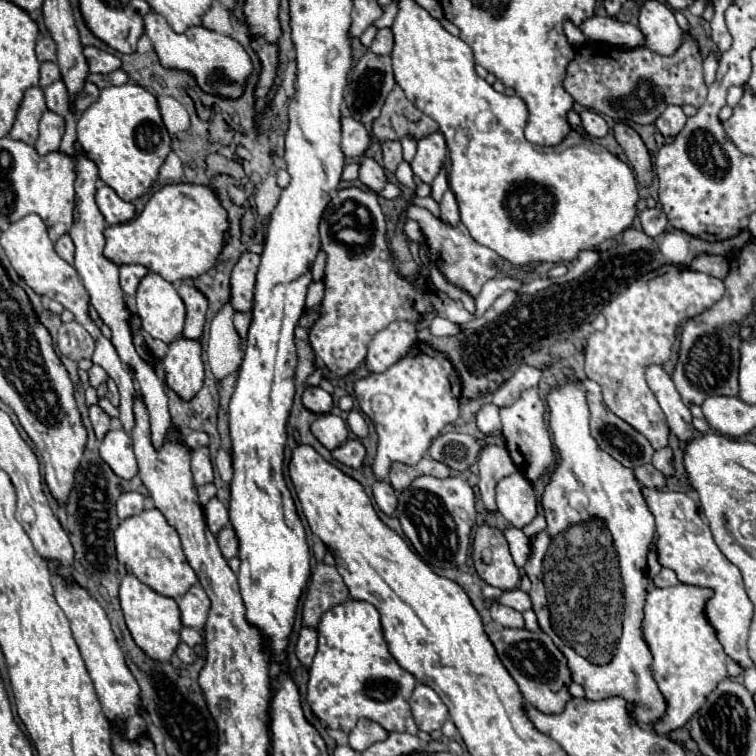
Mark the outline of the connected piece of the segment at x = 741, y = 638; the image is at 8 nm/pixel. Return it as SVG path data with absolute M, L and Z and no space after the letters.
M646 486L642 488L642 496L656 518L658 538L654 540L652 546L658 552L658 562L664 568L674 570L682 584L702 586L714 592L712 598L704 606L704 614L710 626L714 628L718 642L724 646L724 652L730 658L734 658L742 668L754 666L746 648L748 628L752 622L752 602L748 594L744 592L740 570L732 562L728 562L724 554L718 550L708 524L698 514L696 502L682 492L662 492L662 490L646 488Z

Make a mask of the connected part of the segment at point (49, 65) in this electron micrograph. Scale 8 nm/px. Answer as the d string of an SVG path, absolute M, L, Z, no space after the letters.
M44 62L40 66L40 88L46 88L46 86L50 86L56 80L60 80L58 64L56 62Z

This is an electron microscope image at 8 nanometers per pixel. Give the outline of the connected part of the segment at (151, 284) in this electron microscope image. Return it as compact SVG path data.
M150 272L142 278L138 292L136 292L136 308L138 308L138 316L142 318L144 332L148 332L152 338L158 338L158 340L170 344L182 334L184 316L186 316L184 302L178 296L178 292L174 290L174 286L168 280L164 280L160 274Z

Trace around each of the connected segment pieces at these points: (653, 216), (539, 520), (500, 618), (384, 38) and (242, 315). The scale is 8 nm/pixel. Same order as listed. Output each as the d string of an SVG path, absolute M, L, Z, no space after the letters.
M646 208L642 212L642 216L640 216L640 222L642 222L642 230L650 238L660 236L668 228L668 218L666 218L666 214L660 208Z
M542 510L538 512L538 516L524 528L524 534L526 536L536 536L538 532L542 532L546 528L546 520L544 520L544 514L542 514Z
M492 604L490 614L504 628L524 628L524 618L514 608L508 608L508 606L502 606L502 604Z
M382 28L382 30L378 30L378 34L376 34L370 50L374 54L386 56L386 54L392 52L392 46L394 46L394 34L392 34L392 30L390 28Z
M236 312L236 314L234 314L234 328L236 328L236 332L238 332L238 336L240 336L242 340L246 338L248 326L250 326L250 314L248 314L248 312Z

